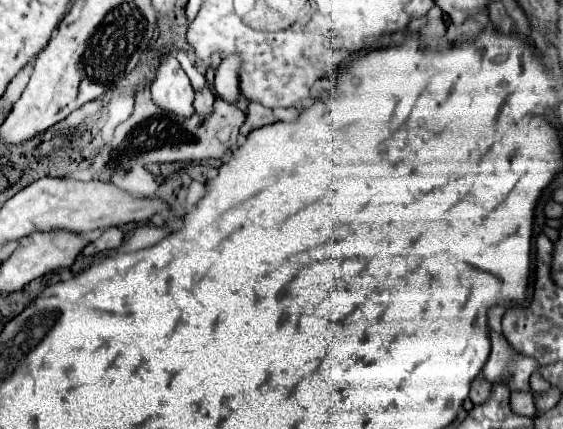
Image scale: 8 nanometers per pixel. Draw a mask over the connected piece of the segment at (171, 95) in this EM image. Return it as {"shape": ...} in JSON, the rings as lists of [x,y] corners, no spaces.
{"shape":[[[173,53],[161,57],[161,65],[151,81],[151,95],[159,107],[165,111],[175,111],[175,115],[189,117],[195,111],[193,87]]]}

